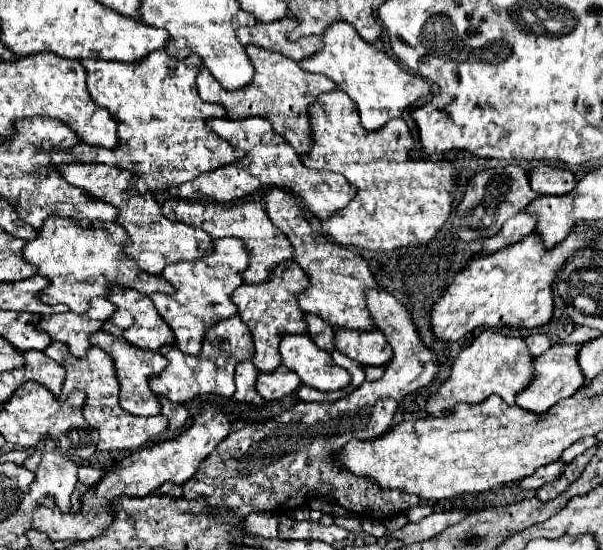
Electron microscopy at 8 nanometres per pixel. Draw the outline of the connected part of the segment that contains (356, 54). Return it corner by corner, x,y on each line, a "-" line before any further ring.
337,22
329,26
325,30
323,42
325,42
323,52
299,62
299,66
307,72
331,78
339,86
339,90
349,94
361,112
361,124
365,130
373,132
383,128
383,124
387,124
389,120
401,118
403,112
415,106
419,98
429,98
433,94
431,84
425,78
403,70
383,50
365,42
359,36
359,32
347,22

